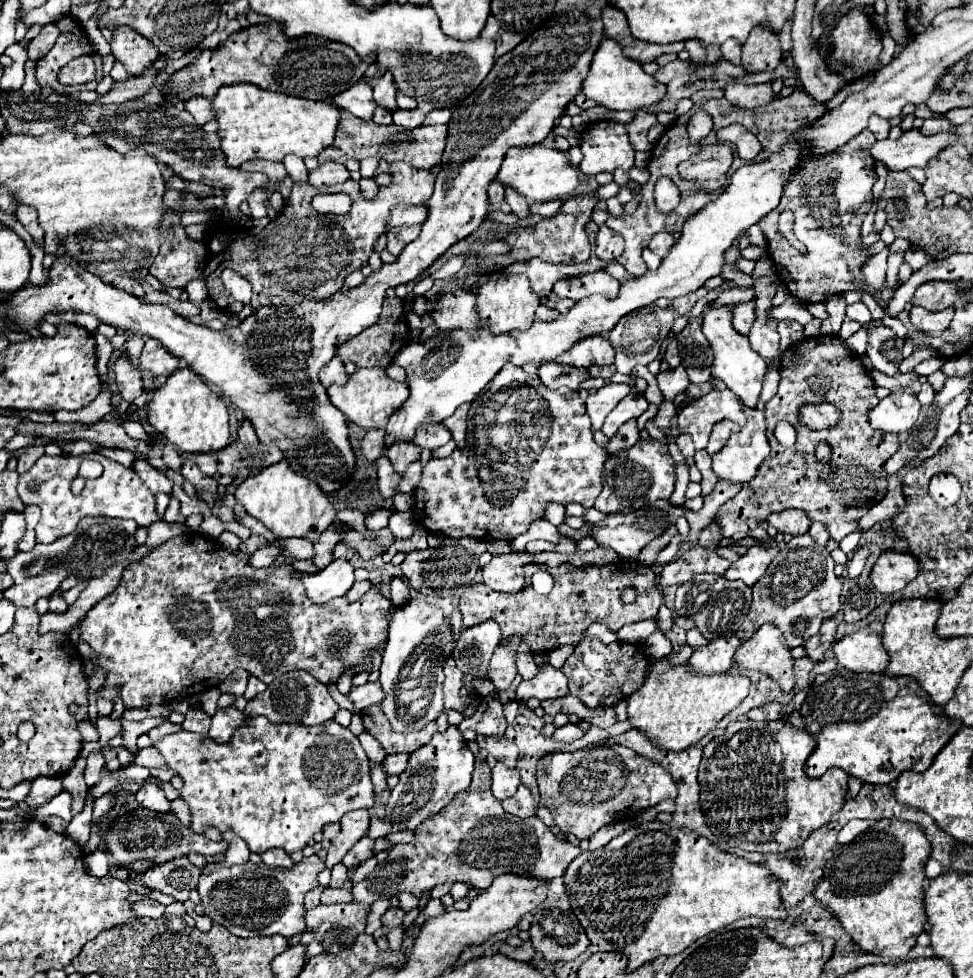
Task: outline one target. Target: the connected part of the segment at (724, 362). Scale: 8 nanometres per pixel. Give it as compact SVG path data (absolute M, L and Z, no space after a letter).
M722 305L722 307L704 307L704 323L702 323L702 333L706 335L712 351L714 351L714 363L712 363L712 377L720 379L726 383L730 391L734 391L744 405L756 407L760 389L762 389L762 379L766 375L766 361L750 347L748 337L736 333L732 327L732 307Z

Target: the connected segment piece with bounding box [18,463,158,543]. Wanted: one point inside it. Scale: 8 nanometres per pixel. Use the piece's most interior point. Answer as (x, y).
(117, 492)

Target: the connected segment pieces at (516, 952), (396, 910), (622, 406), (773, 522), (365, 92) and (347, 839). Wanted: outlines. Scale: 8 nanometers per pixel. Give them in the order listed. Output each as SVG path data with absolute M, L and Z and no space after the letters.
M524 941L520 947L510 947L510 945L502 945L500 949L502 955L508 955L512 959L518 959L518 961L530 961L534 957L534 947L530 941Z
M390 907L382 915L382 925L386 925L386 927L398 927L400 925L400 907Z
M628 393L628 395L626 395L622 401L618 401L618 405L608 413L608 417L606 417L604 425L602 425L602 433L604 433L606 437L612 437L622 423L626 423L628 419L640 417L640 415L646 411L646 407L648 407L648 401L646 401L644 395L640 395L640 393Z
M786 509L780 513L772 513L768 515L766 523L770 527L776 527L780 533L788 533L788 535L804 535L810 529L810 519L804 511L800 509Z
M358 81L350 89L346 89L344 93L338 93L334 97L334 103L364 121L368 121L372 117L374 109L378 107L372 99L372 87L366 81Z
M358 809L358 811L346 813L340 819L340 825L342 825L342 831L338 837L332 839L332 847L328 849L328 857L326 857L328 869L342 863L342 857L352 849L352 845L368 833L370 813L368 813L368 809Z

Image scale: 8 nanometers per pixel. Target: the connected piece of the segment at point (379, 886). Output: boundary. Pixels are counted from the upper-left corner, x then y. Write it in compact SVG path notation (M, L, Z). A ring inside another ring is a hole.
M476 757L476 775L472 777L470 787L464 793L458 793L440 813L434 813L428 817L428 821L420 823L414 831L416 839L408 845L394 845L392 851L388 851L388 859L378 863L372 871L372 879L364 879L352 889L352 901L372 905L378 899L390 899L400 893L412 893L418 899L426 895L434 885L440 883L454 883L454 881L468 881L478 889L486 889L492 885L494 877L502 873L516 873L516 875L534 875L540 879L554 879L562 877L566 867L572 859L578 857L580 847L572 843L560 841L538 817L514 817L508 815L500 801L490 791L490 769L486 765L484 757Z

